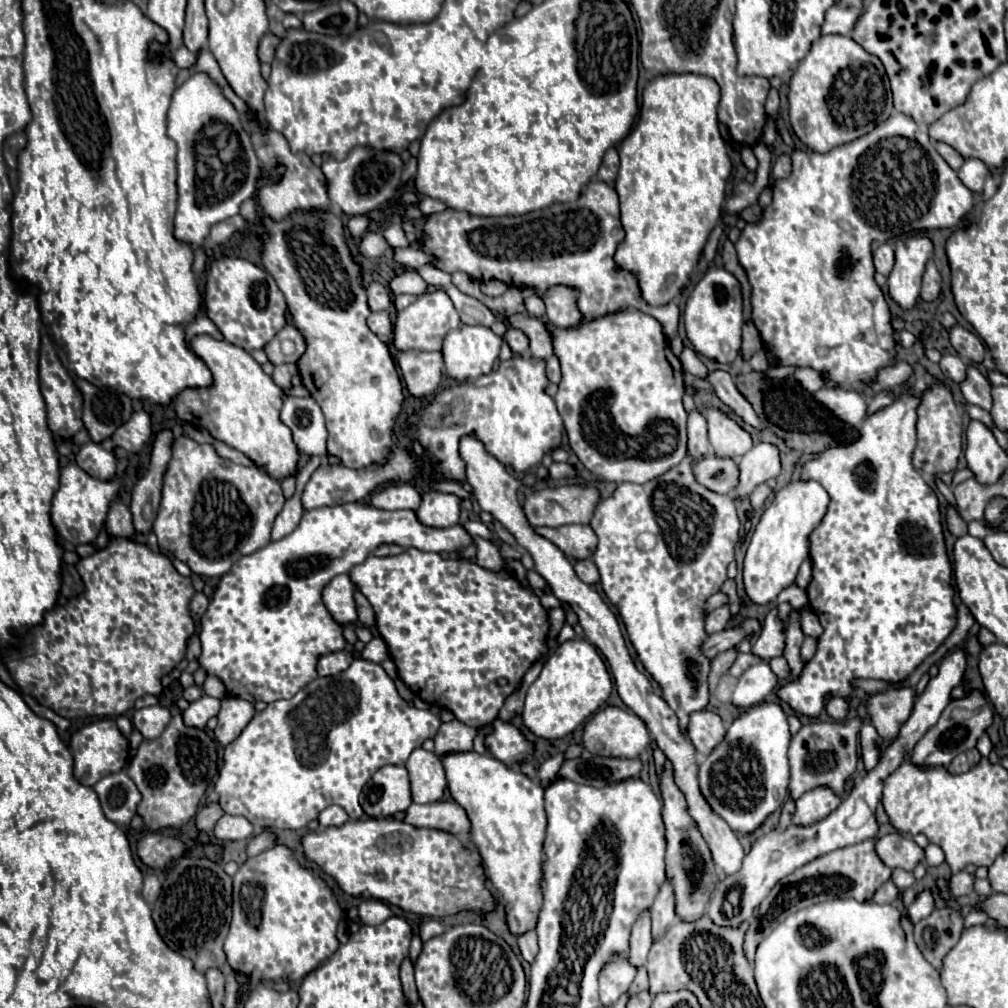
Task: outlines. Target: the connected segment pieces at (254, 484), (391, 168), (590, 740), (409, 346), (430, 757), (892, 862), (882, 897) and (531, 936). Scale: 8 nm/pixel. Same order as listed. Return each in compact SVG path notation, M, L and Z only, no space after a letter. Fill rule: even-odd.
M180 436L174 442L172 460L164 474L162 502L154 522L154 534L158 536L160 546L174 552L174 556L186 562L192 572L200 576L224 576L236 560L270 542L270 530L282 506L284 494L278 480L256 468L246 468L220 458L212 444L198 444L192 438Z
M356 146L344 160L326 160L322 172L328 180L328 196L348 216L366 216L372 210L392 202L400 190L404 160L392 150L376 150L372 146Z
M606 706L588 720L582 742L584 748L590 750L592 754L614 758L640 758L652 746L652 738L646 724L634 712L626 712L616 706Z
M442 290L426 292L422 296L418 296L418 300L412 302L408 308L398 312L396 326L394 326L394 348L398 352L440 350L440 346L444 342L444 334L448 334L448 330L454 330L456 326L460 326L460 318L458 318L458 312L452 304L452 300L448 298L448 294L444 294Z
M416 748L406 762L406 770L410 774L412 800L416 804L430 804L442 798L446 790L444 766L434 752Z
M898 832L886 834L882 838L876 838L876 854L888 868L904 868L908 872L914 870L914 866L924 860L924 850L912 840Z
M888 880L888 882L884 882L884 886L880 886L878 890L876 890L876 894L872 896L872 902L876 902L876 904L892 904L896 898L898 898L898 888Z
M528 930L524 934L518 936L518 946L520 946L520 952L524 956L524 960L532 962L536 952L538 952L538 938L536 938L536 932L534 930Z

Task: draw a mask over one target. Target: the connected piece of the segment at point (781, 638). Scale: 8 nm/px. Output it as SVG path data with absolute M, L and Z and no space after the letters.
M772 608L764 620L764 628L756 638L752 652L768 662L774 656L782 656L786 648L786 624L778 618L778 610Z

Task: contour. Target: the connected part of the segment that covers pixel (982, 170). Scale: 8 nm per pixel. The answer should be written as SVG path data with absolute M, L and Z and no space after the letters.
M968 158L964 166L958 170L958 178L964 182L964 186L972 192L982 192L984 180L986 180L988 168L978 158Z

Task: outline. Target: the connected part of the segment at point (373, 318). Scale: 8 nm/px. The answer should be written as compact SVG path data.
M372 312L368 316L368 328L380 336L380 338L388 338L392 334L392 320L388 312Z

